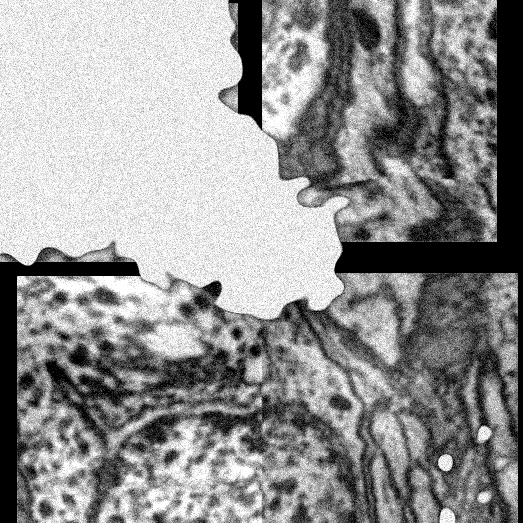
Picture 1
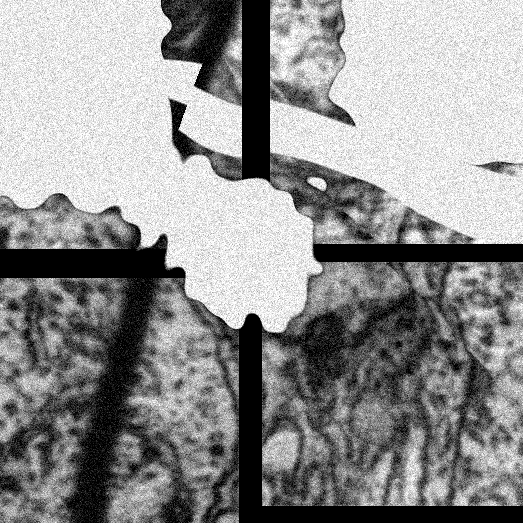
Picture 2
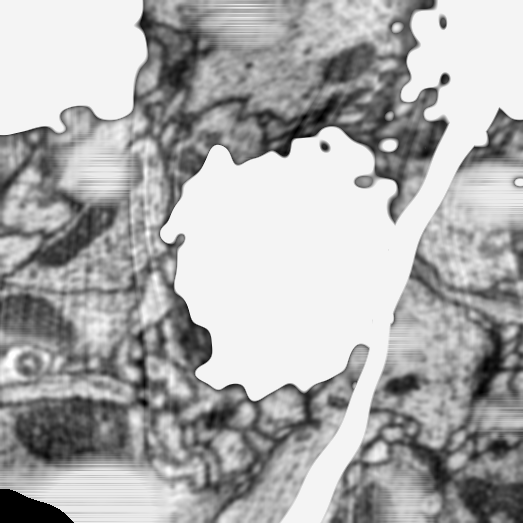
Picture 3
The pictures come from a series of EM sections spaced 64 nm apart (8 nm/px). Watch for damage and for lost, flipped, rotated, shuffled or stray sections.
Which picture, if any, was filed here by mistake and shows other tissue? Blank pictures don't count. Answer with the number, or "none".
3

